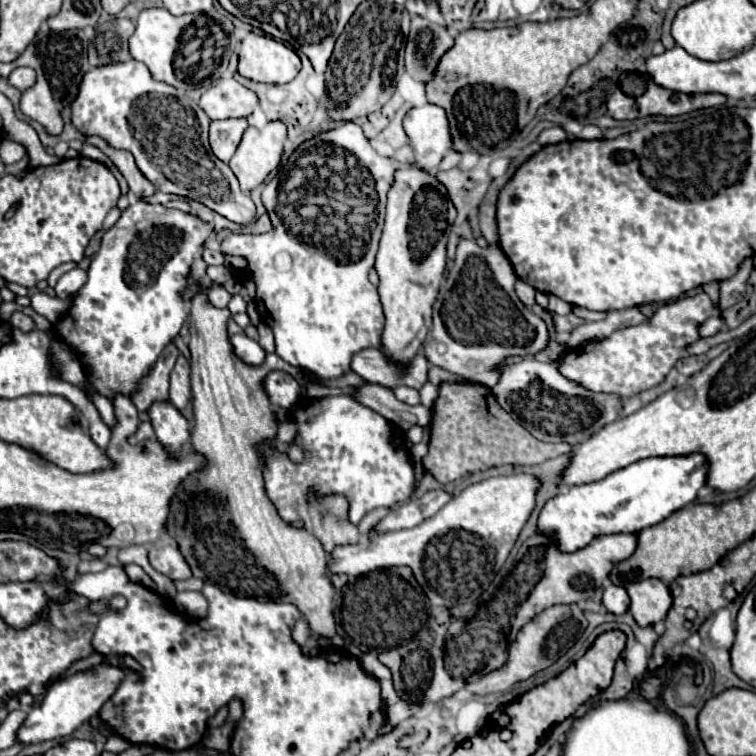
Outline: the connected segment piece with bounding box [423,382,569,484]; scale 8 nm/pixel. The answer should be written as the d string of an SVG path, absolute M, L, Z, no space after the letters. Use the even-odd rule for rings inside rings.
M461 382L441 384L441 394L433 406L431 442L429 454L423 458L423 466L441 484L449 484L465 476L467 472L489 470L493 466L533 466L549 458L557 458L569 452L567 444L549 444L533 438L521 424L517 424L499 404L487 386Z

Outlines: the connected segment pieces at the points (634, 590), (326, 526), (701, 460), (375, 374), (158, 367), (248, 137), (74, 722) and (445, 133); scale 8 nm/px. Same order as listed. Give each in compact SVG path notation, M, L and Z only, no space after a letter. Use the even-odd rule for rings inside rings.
M647 578L627 586L631 596L629 612L639 626L653 626L659 620L665 620L667 610L671 608L671 592L667 584L657 578Z
M310 492L309 504L301 510L305 527L321 542L327 554L331 554L337 546L359 542L357 526L345 524L347 508L349 504L340 494L323 496L317 500L317 496Z
M703 454L643 458L603 480L573 486L569 492L549 500L539 514L539 532L551 536L565 552L575 552L601 534L641 532L691 504L699 488L707 484L707 474L709 464Z
M367 348L357 352L357 356L353 356L351 368L367 382L381 384L385 388L395 386L421 388L421 384L427 382L429 362L425 360L425 356L417 354L409 364L393 364L383 350Z
M171 352L169 356L161 356L161 360L157 360L153 372L149 372L145 384L141 384L141 396L133 400L139 412L149 412L155 402L169 402L169 374L175 366L175 358L177 352Z
M269 122L261 130L253 126L245 130L237 152L229 160L229 166L243 192L255 190L259 184L263 184L269 172L279 166L285 136L287 130L283 122Z
M101 664L93 668L97 668L97 672L83 670L83 672L73 674L71 678L55 682L49 688L49 692L43 696L43 700L27 712L27 718L17 732L17 742L37 744L45 740L63 738L63 736L73 734L83 722L91 720L99 712L101 704L113 694L113 688L117 688L117 680L121 680L119 668L101 668Z
M425 104L409 110L403 126L415 148L417 166L435 174L445 152L453 148L447 112L435 104Z

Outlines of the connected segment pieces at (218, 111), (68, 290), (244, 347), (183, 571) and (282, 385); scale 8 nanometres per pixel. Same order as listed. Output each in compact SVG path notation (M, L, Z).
M223 78L217 86L209 88L199 106L211 120L227 120L227 118L245 118L257 106L257 96L253 90L241 86L235 78Z
M73 268L73 270L65 272L55 286L55 296L57 298L69 298L71 294L75 294L85 284L85 280L87 280L87 272L81 268Z
M233 334L231 336L231 344L235 346L237 356L241 356L241 360L245 360L245 364L259 366L265 360L263 348L255 340L247 338L245 334Z
M177 546L151 548L149 550L149 562L157 572L169 576L171 580L187 580L187 578L191 578L189 566L187 566L185 558L181 556L181 552L177 550Z
M273 370L269 372L263 382L261 382L271 406L277 406L277 408L293 408L297 402L299 402L299 396L301 396L301 388L297 384L297 380L287 374L287 372L281 372L281 370Z

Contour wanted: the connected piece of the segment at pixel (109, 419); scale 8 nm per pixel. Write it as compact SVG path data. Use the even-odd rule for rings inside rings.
M91 392L91 397L103 421L110 426L109 428L112 428L115 424L115 416L111 402L104 396L97 394L97 392Z

